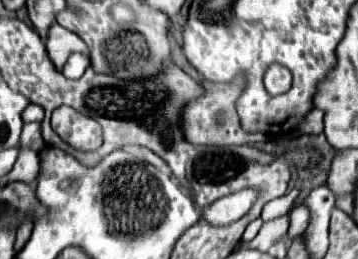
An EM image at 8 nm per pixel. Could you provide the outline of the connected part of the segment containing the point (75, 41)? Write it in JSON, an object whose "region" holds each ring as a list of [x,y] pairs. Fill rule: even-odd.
{"region":[[[57,22],[51,24],[49,28],[49,38],[47,38],[47,52],[55,64],[55,68],[63,68],[63,64],[67,62],[67,58],[73,52],[87,52],[89,56],[89,48],[87,44],[71,30],[65,30],[63,26],[59,26]]]}

